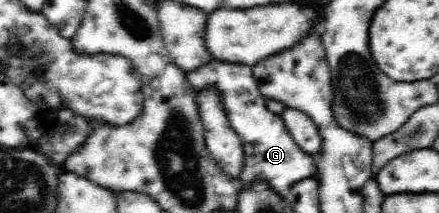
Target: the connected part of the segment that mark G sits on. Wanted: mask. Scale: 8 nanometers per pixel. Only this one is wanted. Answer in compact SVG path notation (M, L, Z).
M212 59L209 63L186 72L186 78L196 92L212 89L220 95L224 114L241 138L246 152L245 171L239 177L241 187L244 188L255 178L263 178L273 186L273 190L283 194L286 187L301 179L313 177L316 170L314 156L299 148L280 114L269 111L251 66Z

